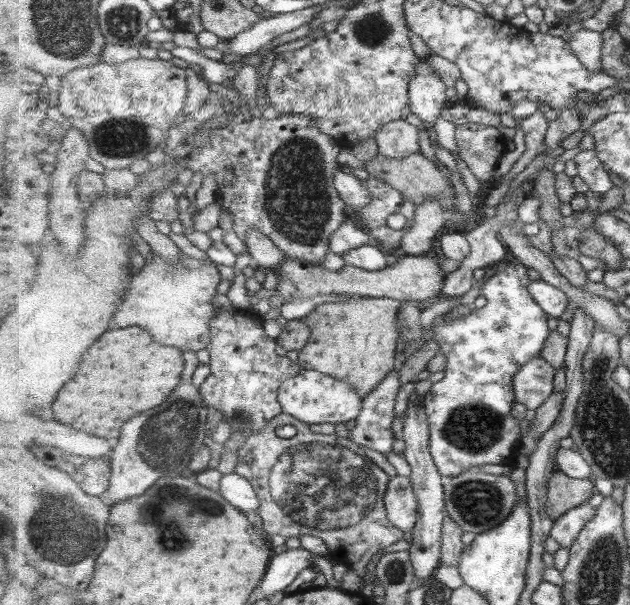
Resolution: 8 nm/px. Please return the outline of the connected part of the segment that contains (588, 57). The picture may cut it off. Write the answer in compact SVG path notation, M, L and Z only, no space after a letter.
M580 30L568 39L574 55L588 70L601 71L602 50L604 48L604 36L600 32Z

